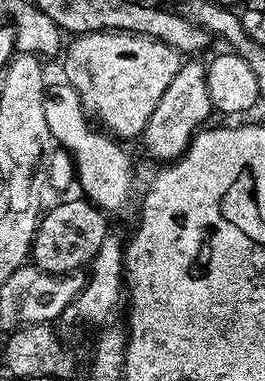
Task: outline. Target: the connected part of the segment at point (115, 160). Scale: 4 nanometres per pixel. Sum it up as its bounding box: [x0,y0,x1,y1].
[46,84,134,215]

